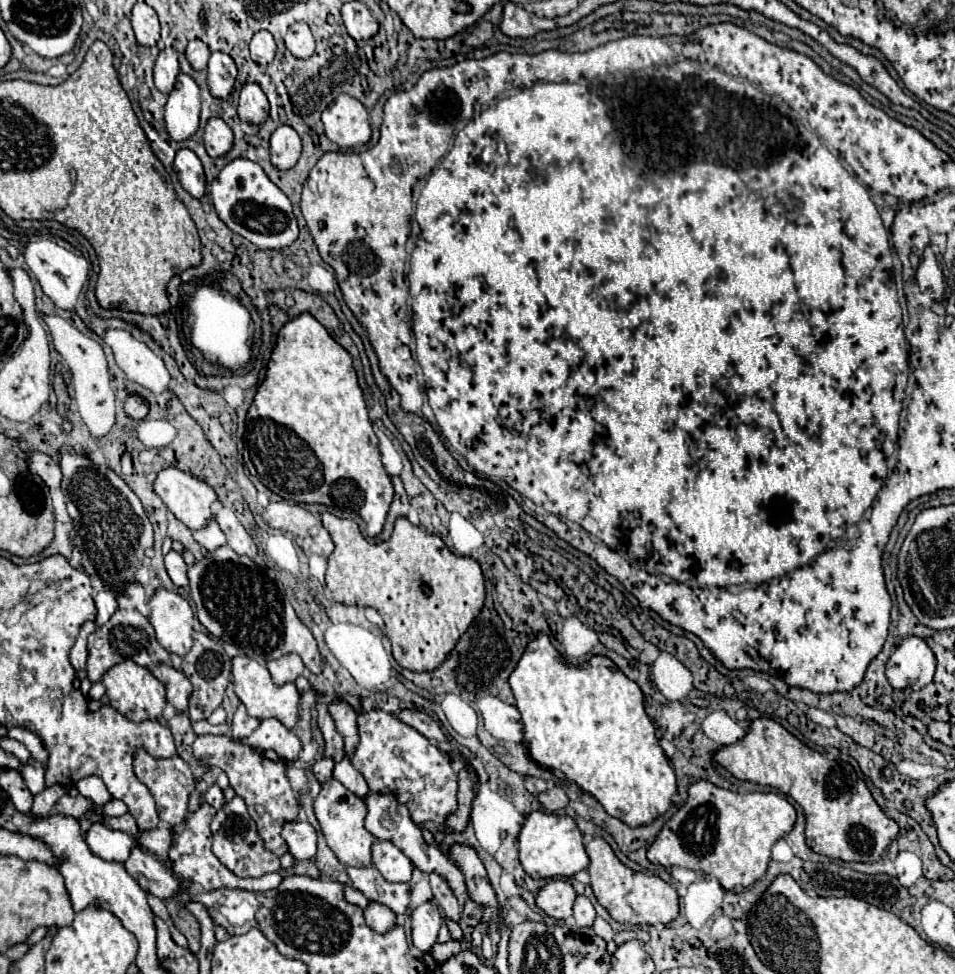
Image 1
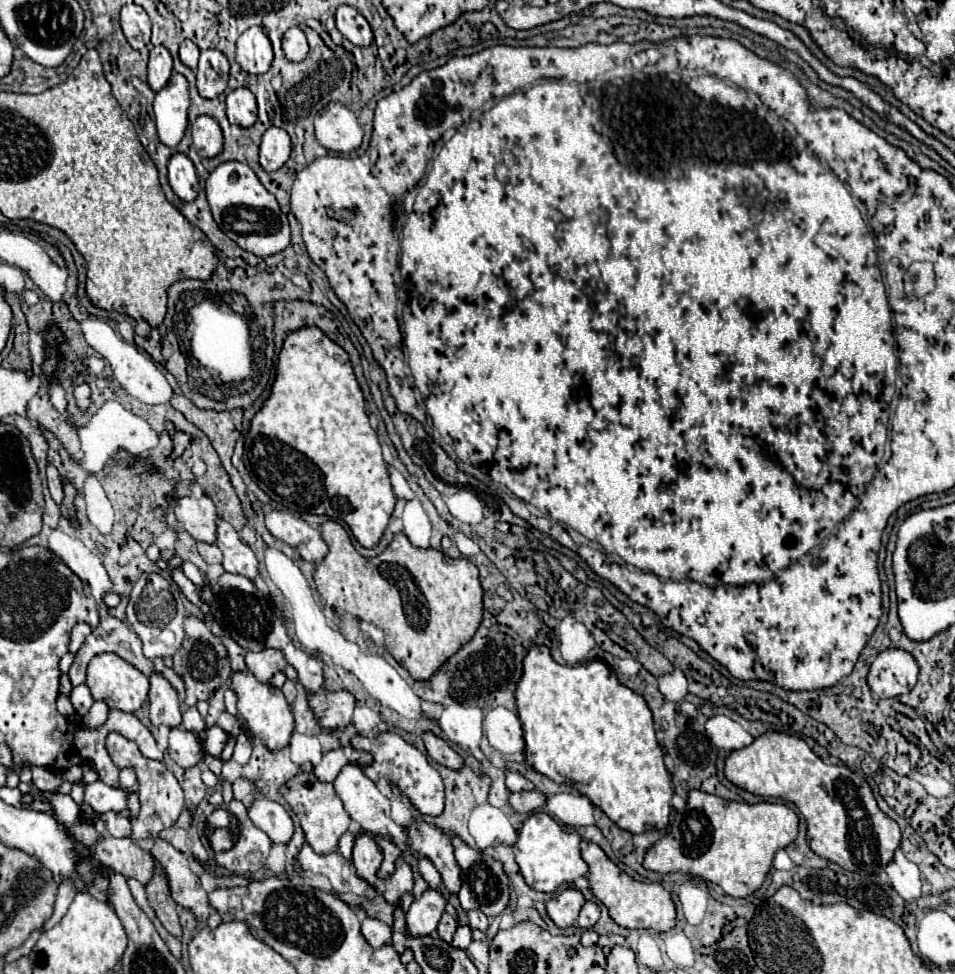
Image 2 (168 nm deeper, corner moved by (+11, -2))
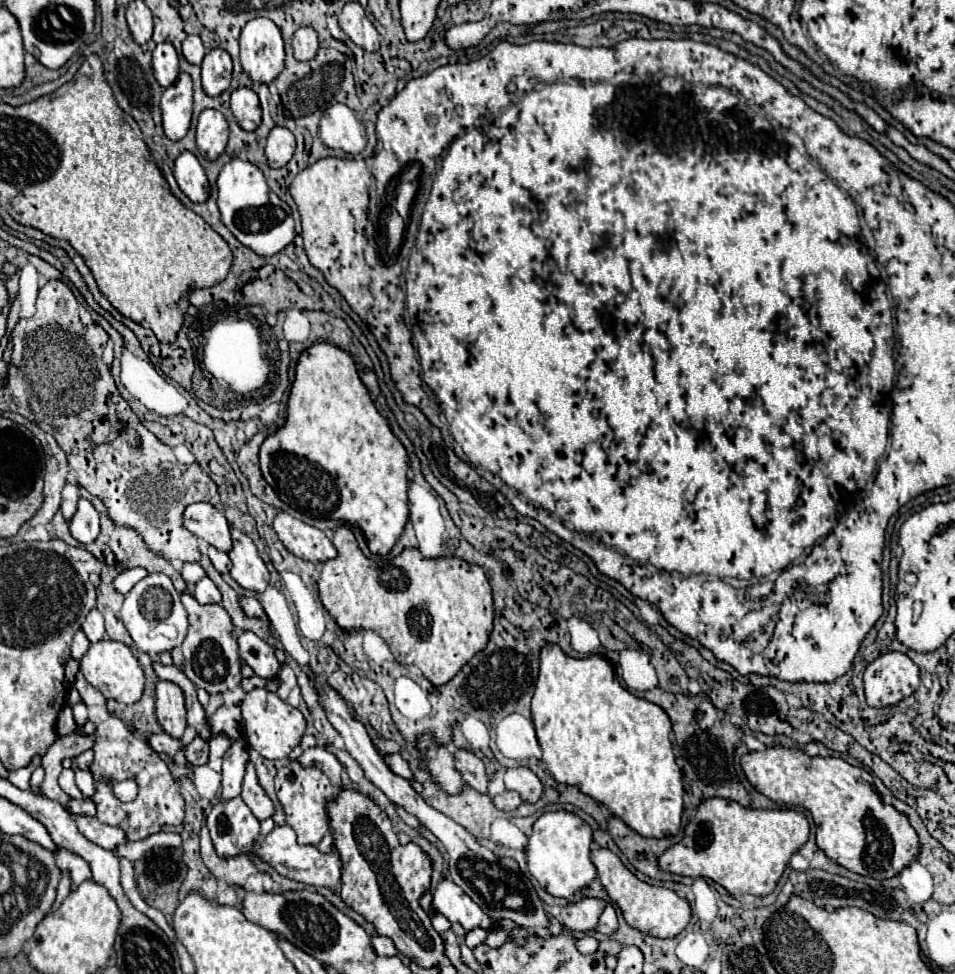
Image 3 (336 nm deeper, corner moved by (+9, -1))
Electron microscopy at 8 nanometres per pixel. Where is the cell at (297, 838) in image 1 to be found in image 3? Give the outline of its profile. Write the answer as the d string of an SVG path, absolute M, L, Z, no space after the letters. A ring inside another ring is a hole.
M252 761L246 763L246 775L244 775L244 783L242 783L242 793L240 793L240 797L244 799L244 803L250 807L250 811L252 811L260 821L272 817L272 813L274 813L272 801L270 801L270 797L264 793L264 789L260 787Z

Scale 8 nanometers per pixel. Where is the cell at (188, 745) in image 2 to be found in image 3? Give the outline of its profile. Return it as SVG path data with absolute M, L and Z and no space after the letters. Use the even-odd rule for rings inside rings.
M156 733L150 735L146 739L146 743L156 751L156 753L166 753L166 755L174 755L178 751L182 751L182 743L178 739L172 739L168 733Z

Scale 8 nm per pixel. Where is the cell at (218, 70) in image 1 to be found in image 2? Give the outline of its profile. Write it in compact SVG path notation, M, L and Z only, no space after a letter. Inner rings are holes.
M204 50L198 62L198 92L202 98L216 98L228 84L228 60L220 50Z

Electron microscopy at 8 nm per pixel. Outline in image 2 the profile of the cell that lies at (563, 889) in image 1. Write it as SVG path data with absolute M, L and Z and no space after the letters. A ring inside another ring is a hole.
M566 888L558 894L558 898L546 902L546 912L558 928L568 928L574 924L582 904L584 904L584 896L574 888Z

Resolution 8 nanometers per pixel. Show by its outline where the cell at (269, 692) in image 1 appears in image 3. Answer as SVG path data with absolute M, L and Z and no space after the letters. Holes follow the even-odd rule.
M266 689L248 691L248 695L242 701L242 723L248 745L266 759L288 757L292 749L300 743L306 729L304 715L298 709L290 707L286 701L282 701L276 693L270 693Z

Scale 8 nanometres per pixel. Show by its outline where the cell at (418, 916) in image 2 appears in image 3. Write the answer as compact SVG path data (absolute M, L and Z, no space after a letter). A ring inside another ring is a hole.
M444 879L434 891L434 907L450 923L460 923L466 931L482 927L486 931L498 927L498 921L490 919L452 879Z

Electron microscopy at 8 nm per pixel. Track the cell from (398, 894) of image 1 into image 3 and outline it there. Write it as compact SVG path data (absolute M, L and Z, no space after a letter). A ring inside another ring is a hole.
M276 825L264 839L258 839L258 843L254 843L254 855L258 855L286 879L294 879L314 887L328 887L332 891L340 889L342 863L338 853L320 853L314 845L298 845L296 833L288 825Z

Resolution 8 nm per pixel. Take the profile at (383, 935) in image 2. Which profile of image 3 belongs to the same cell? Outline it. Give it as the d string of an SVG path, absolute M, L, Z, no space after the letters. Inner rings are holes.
M374 935L374 937L372 937L372 947L374 947L376 953L382 955L382 957L394 957L394 955L400 953L400 951L394 947L392 939L380 937L380 935Z

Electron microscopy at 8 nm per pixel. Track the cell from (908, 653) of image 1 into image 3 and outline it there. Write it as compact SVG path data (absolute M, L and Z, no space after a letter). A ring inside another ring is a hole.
M884 653L864 671L864 693L870 707L890 707L910 697L920 685L918 667L904 653Z

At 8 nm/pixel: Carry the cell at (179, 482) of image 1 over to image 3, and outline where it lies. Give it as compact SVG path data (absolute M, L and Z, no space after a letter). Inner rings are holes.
M194 503L188 505L184 511L184 525L198 537L216 547L218 551L230 553L232 539L230 539L230 525L214 505L210 503Z

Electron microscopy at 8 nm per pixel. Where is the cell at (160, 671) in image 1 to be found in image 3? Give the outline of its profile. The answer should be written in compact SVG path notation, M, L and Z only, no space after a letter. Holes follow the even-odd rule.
M160 681L156 687L156 715L162 729L180 739L186 729L186 707L184 707L184 693L178 685L170 681Z

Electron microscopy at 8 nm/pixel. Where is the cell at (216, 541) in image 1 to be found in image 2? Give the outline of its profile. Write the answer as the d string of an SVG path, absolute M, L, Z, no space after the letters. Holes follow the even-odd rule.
M198 542L198 552L206 560L206 564L220 564L222 562L222 552L216 544L204 544Z

